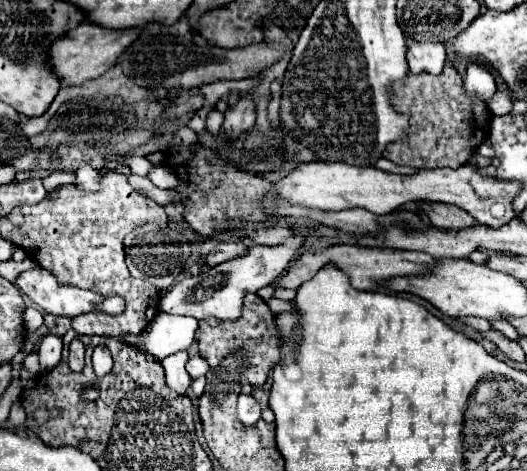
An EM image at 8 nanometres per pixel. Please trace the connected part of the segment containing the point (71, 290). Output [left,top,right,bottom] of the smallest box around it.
[16,266,126,318]

